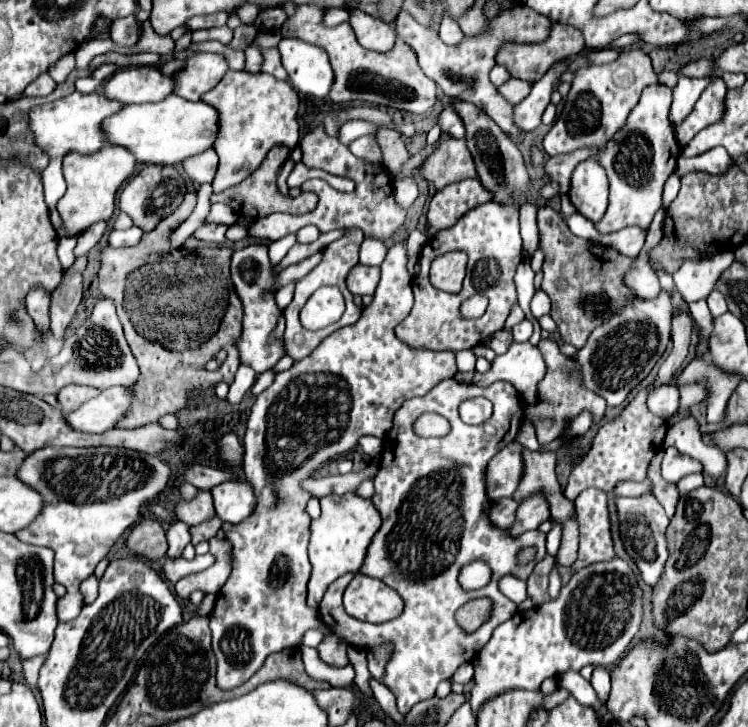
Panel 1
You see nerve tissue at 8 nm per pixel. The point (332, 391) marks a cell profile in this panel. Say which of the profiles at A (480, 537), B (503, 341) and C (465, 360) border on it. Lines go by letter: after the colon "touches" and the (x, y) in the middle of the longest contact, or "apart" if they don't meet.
A: touches (411, 398)
B: apart
C: touches (454, 361)

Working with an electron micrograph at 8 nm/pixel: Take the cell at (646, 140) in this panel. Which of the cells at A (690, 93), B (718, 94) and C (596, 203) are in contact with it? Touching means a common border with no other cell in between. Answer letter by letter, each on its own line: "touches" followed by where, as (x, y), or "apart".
A: touches (669, 109)
B: touches (676, 137)
C: touches (607, 179)

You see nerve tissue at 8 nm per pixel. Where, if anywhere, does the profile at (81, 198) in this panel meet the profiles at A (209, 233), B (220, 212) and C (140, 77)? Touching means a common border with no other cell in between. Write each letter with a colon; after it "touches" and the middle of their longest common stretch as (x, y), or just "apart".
A: apart
B: apart
C: apart

